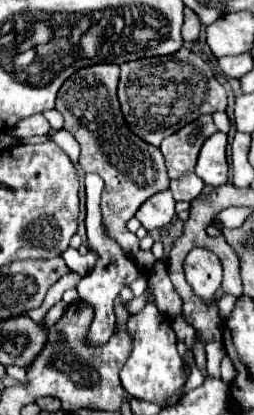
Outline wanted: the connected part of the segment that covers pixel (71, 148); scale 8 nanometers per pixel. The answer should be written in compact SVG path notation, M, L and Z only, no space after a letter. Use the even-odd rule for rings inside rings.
M65 129L51 131L49 137L71 157L73 163L77 163L77 159L79 159L79 143L73 139L73 135L69 131L65 131Z

